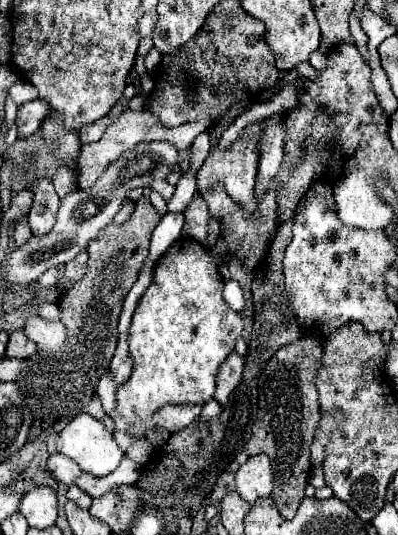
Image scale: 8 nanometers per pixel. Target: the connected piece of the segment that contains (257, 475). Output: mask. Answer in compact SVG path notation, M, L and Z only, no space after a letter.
M266 454L250 456L236 472L236 488L248 504L254 504L262 496L270 496L274 488L272 460Z

